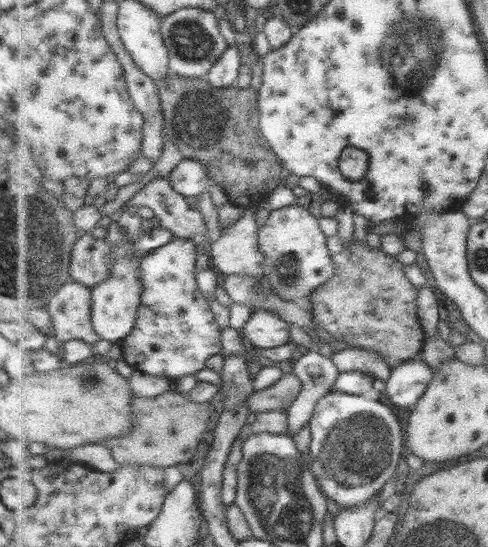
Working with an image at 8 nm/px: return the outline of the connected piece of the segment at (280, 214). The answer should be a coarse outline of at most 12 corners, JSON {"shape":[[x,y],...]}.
{"shape":[[307,205],[260,226],[267,280],[304,299],[335,276],[320,220]]}

